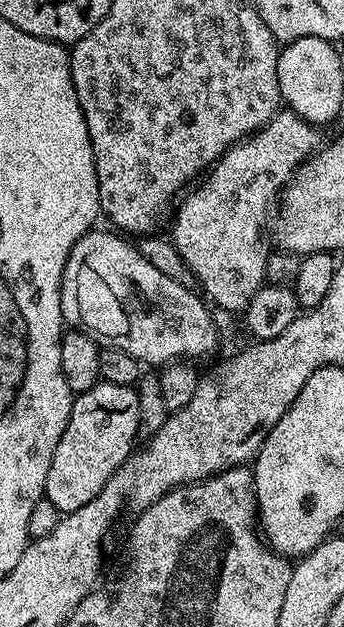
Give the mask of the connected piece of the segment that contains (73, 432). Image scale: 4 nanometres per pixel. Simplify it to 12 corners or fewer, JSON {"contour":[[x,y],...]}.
{"contour":[[136,386],[80,392],[45,478],[83,509],[139,439]]}

